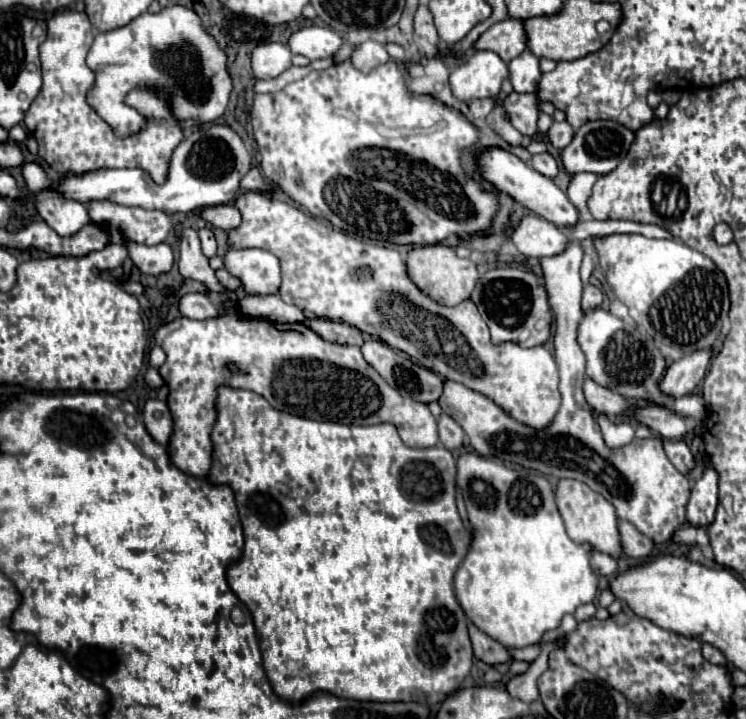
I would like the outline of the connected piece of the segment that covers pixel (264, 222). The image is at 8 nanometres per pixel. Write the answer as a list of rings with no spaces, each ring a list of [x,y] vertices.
[[[247,191],[241,193],[233,205],[241,211],[243,219],[239,227],[229,231],[227,237],[229,247],[231,249],[259,247],[271,251],[281,261],[283,283],[279,295],[285,303],[293,303],[303,311],[313,313],[315,317],[349,323],[359,331],[385,341],[389,347],[407,353],[411,359],[415,359],[427,369],[433,369],[441,377],[463,383],[469,389],[479,391],[489,399],[495,399],[495,403],[499,403],[511,417],[519,419],[521,423],[527,423],[529,427],[543,429],[547,427],[547,423],[551,423],[551,419],[559,409],[561,395],[557,391],[557,383],[559,383],[557,363],[555,357],[545,347],[523,349],[515,343],[503,343],[499,347],[493,345],[489,339],[489,327],[479,315],[477,305],[473,301],[463,301],[455,307],[439,305],[409,279],[405,257],[395,249],[365,243],[351,237],[345,231],[335,231],[317,225],[315,219],[307,217],[309,213],[303,213],[285,201],[273,199],[271,193]]]

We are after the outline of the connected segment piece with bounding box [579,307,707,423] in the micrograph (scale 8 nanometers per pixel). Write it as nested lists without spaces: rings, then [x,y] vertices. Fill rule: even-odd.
[[[599,307],[593,309],[591,313],[585,313],[583,321],[579,323],[579,345],[583,347],[583,353],[587,357],[587,375],[595,383],[603,387],[611,387],[611,391],[619,391],[623,397],[629,399],[661,401],[665,405],[671,405],[675,413],[683,417],[691,417],[697,423],[703,423],[707,413],[707,403],[703,401],[701,395],[685,395],[679,399],[667,399],[659,395],[659,377],[663,377],[665,359],[661,351],[653,345],[653,339],[641,333],[637,327],[627,325],[619,317]]]

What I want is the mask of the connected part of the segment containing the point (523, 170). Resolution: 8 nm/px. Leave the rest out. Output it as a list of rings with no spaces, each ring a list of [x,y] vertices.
[[[487,149],[479,155],[479,169],[487,181],[491,181],[499,191],[511,195],[517,203],[525,205],[533,213],[541,215],[543,219],[559,225],[559,227],[575,227],[579,223],[579,211],[567,199],[567,195],[547,177],[539,175],[535,169],[525,165],[519,157],[503,149]]]

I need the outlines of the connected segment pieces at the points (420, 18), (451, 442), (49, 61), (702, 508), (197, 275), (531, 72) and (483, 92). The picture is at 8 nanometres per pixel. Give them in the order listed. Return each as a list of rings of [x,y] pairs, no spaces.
[[[419,5],[417,13],[415,13],[415,33],[421,35],[421,37],[425,37],[431,45],[439,43],[437,29],[433,25],[433,15],[431,15],[431,11],[425,5]]]
[[[443,413],[439,417],[439,439],[443,447],[447,447],[449,451],[455,451],[463,445],[463,437],[465,437],[465,431],[459,427],[459,423],[455,423],[449,415]]]
[[[61,9],[47,21],[47,25],[47,39],[39,47],[43,87],[25,115],[25,127],[39,143],[39,157],[61,175],[81,175],[107,167],[137,167],[147,171],[157,185],[165,183],[171,155],[183,141],[181,121],[171,111],[171,97],[149,87],[137,87],[129,91],[123,103],[139,111],[147,119],[147,125],[125,139],[117,137],[111,125],[107,125],[87,103],[87,93],[95,85],[95,73],[85,63],[87,51],[93,43],[93,31],[87,13]]]
[[[705,469],[703,477],[695,481],[691,487],[685,517],[693,525],[707,527],[715,517],[715,507],[717,507],[717,473],[713,469]]]
[[[187,227],[181,231],[181,245],[179,245],[179,271],[183,277],[191,277],[203,283],[209,291],[223,291],[221,283],[215,277],[215,271],[209,267],[209,259],[201,251],[199,235],[195,229]]]
[[[525,49],[519,57],[509,61],[509,79],[517,93],[535,93],[541,79],[539,59]]]
[[[477,51],[473,57],[461,59],[449,77],[449,87],[457,101],[495,97],[501,81],[507,77],[507,63],[493,51]]]

